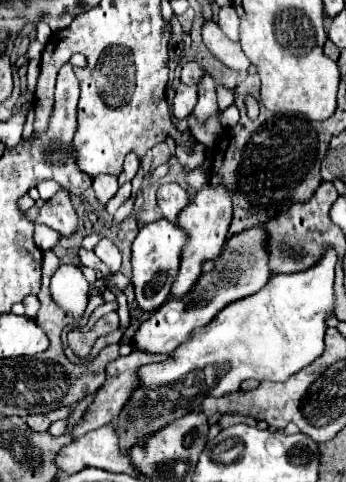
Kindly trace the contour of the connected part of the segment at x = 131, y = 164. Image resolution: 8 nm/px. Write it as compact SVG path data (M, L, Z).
M128 154L128 156L126 156L124 170L122 170L122 174L118 176L120 186L122 186L122 184L126 184L126 182L130 182L130 180L136 176L136 172L138 172L138 164L140 164L140 160L138 160L134 154Z

